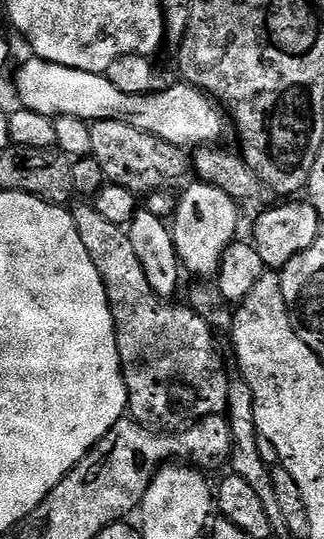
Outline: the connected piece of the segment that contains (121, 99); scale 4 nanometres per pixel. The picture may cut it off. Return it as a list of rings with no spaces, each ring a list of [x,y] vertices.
[[[31,59],[16,73],[16,93],[20,96],[19,104],[23,108],[30,111],[38,111],[42,115],[51,117],[53,119],[58,117],[76,117],[80,121],[94,122],[94,121],[121,121],[122,123],[130,123],[130,127],[138,127],[138,131],[146,131],[147,133],[153,133],[158,139],[162,139],[166,143],[171,145],[179,145],[181,147],[199,147],[201,145],[216,145],[224,137],[224,121],[226,125],[226,114],[217,102],[213,101],[207,93],[203,93],[201,89],[196,89],[193,85],[187,83],[179,83],[180,85],[172,85],[169,89],[161,88],[159,91],[153,91],[147,95],[126,95],[126,91],[118,91],[118,87],[114,87],[114,83],[110,83],[108,76],[102,73],[91,73],[90,71],[74,71],[70,67],[62,67],[61,65],[55,65],[49,61],[42,61],[39,59]]]

